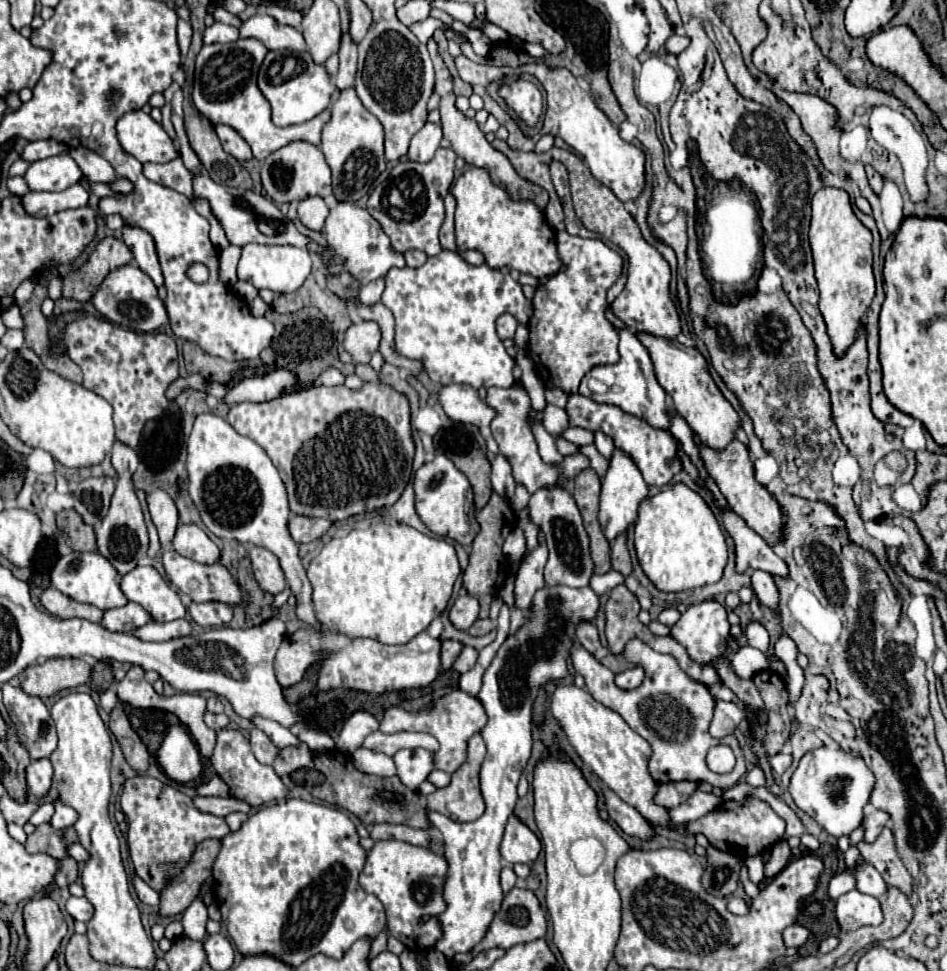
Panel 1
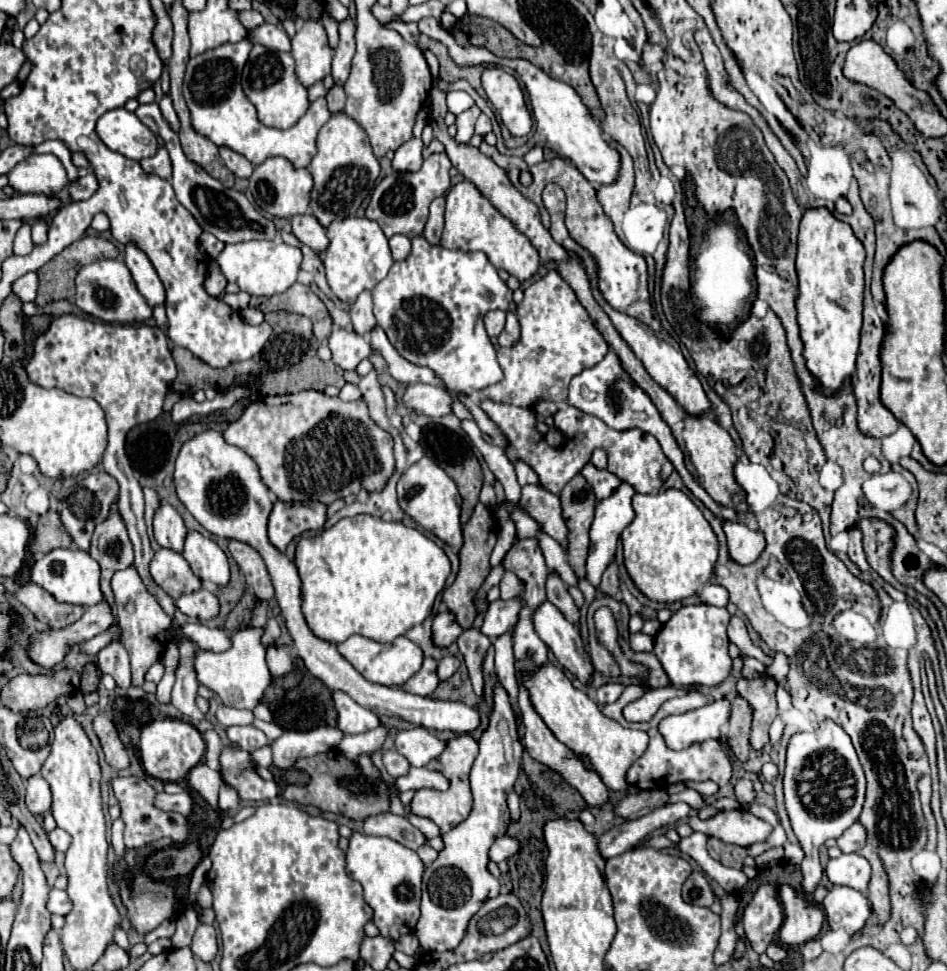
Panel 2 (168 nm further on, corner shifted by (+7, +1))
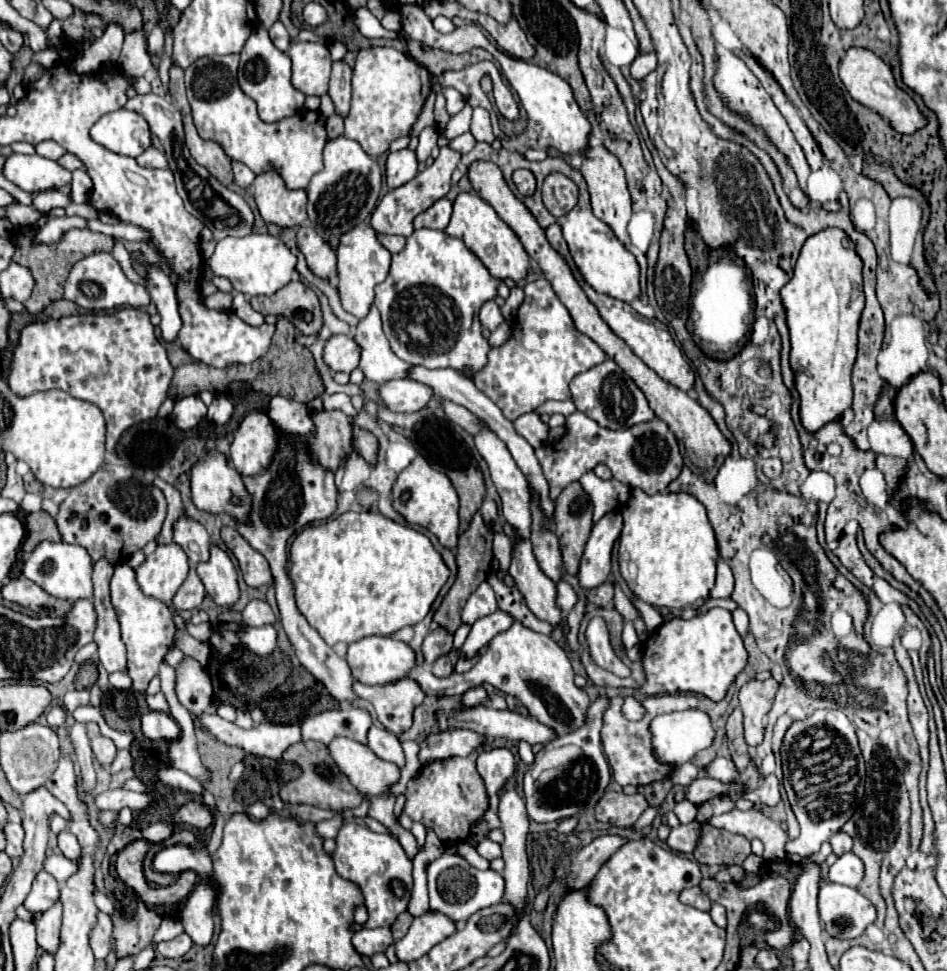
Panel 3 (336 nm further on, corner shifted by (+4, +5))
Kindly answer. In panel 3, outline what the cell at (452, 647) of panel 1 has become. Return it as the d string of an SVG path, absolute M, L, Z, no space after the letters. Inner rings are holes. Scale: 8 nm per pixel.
M398 680L384 686L366 686L354 682L352 688L356 696L372 702L378 722L396 736L412 726L414 710L424 700L424 692L414 680Z

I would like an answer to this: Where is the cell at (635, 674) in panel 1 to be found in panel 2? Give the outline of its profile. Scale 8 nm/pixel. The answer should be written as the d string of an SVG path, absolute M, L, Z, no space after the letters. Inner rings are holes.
M619 682L603 684L603 686L597 690L597 702L599 702L599 706L609 704L609 702L615 702L615 700L621 696L623 688L625 688L625 686L623 686L623 684L619 684Z

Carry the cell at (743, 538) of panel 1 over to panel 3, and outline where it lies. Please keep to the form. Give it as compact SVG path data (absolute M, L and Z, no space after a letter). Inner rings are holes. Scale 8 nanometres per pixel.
M606 358L602 364L586 370L586 372L574 376L574 380L570 382L570 392L572 392L572 402L576 404L576 408L580 412L584 412L586 416L590 416L592 420L596 420L602 428L622 430L622 428L630 428L634 424L648 422L654 418L654 412L650 410L648 400L642 394L642 390L610 358Z

